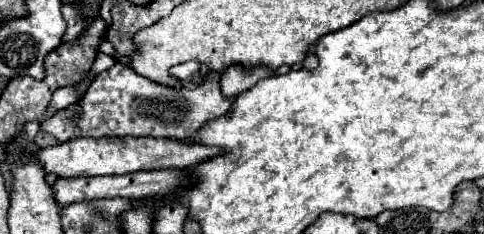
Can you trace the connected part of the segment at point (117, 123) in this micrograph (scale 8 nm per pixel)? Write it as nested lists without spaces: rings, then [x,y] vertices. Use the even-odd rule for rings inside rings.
[[[116,62],[112,68],[100,72],[96,80],[90,84],[88,92],[76,106],[68,106],[66,110],[56,112],[52,118],[42,122],[42,130],[58,138],[58,142],[66,142],[74,136],[162,136],[186,140],[194,136],[206,122],[224,116],[234,98],[226,98],[220,92],[220,74],[210,72],[204,76],[204,82],[198,88],[174,88],[156,84],[132,68]]]

